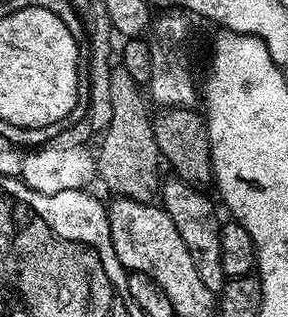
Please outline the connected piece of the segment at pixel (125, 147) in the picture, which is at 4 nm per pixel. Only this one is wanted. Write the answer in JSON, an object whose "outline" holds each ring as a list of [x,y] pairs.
{"outline":[[[121,66],[115,67],[111,71],[110,82],[112,84],[112,122],[108,122],[106,131],[101,133],[102,145],[96,148],[97,179],[103,180],[114,191],[115,197],[145,204],[155,203],[159,199],[158,164],[160,165],[160,153],[154,137],[152,112],[151,109],[146,109],[147,97],[140,85],[133,80],[132,75]]]}

